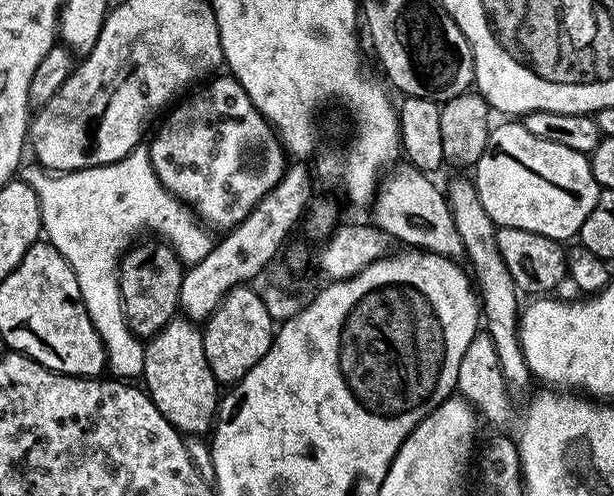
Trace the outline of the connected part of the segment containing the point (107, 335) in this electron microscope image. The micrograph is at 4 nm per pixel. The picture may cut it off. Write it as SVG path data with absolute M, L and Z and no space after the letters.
M138 145L131 153L127 153L127 157L114 163L78 171L50 173L40 165L32 166L22 166L19 171L20 178L31 189L35 189L35 197L39 201L41 210L44 238L55 249L59 249L59 253L63 253L63 257L71 265L79 281L81 300L91 317L91 325L95 325L105 346L105 361L108 370L121 381L140 380L145 373L143 369L145 343L138 339L127 325L125 305L121 301L119 264L127 248L138 238L136 235L140 231L154 231L157 234L154 236L160 237L176 250L182 264L192 265L203 261L203 257L207 257L207 253L212 251L215 244L214 238L211 239L209 235L211 233L199 222L193 210L186 207L161 184L151 165L148 146Z

